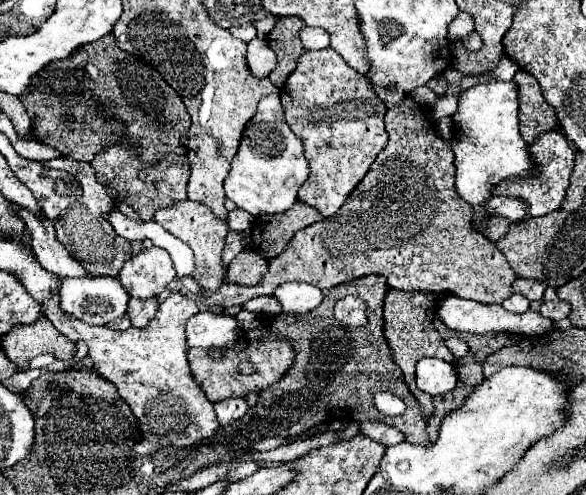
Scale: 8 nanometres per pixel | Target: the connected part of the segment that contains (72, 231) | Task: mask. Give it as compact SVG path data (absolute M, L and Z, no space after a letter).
M59 156L55 160L49 160L49 164L51 164L51 168L69 170L77 178L81 178L81 184L83 184L83 196L73 206L69 206L69 210L65 210L65 214L57 216L57 220L53 222L57 240L65 244L65 248L73 254L73 258L77 258L77 262L81 262L85 266L85 270L89 270L89 274L113 276L113 278L119 276L119 270L133 256L133 252L131 252L131 242L117 236L115 230L109 226L109 222L103 220L103 210L113 208L113 202L107 196L105 186L101 186L93 178L93 168L87 162L77 162L77 160Z

